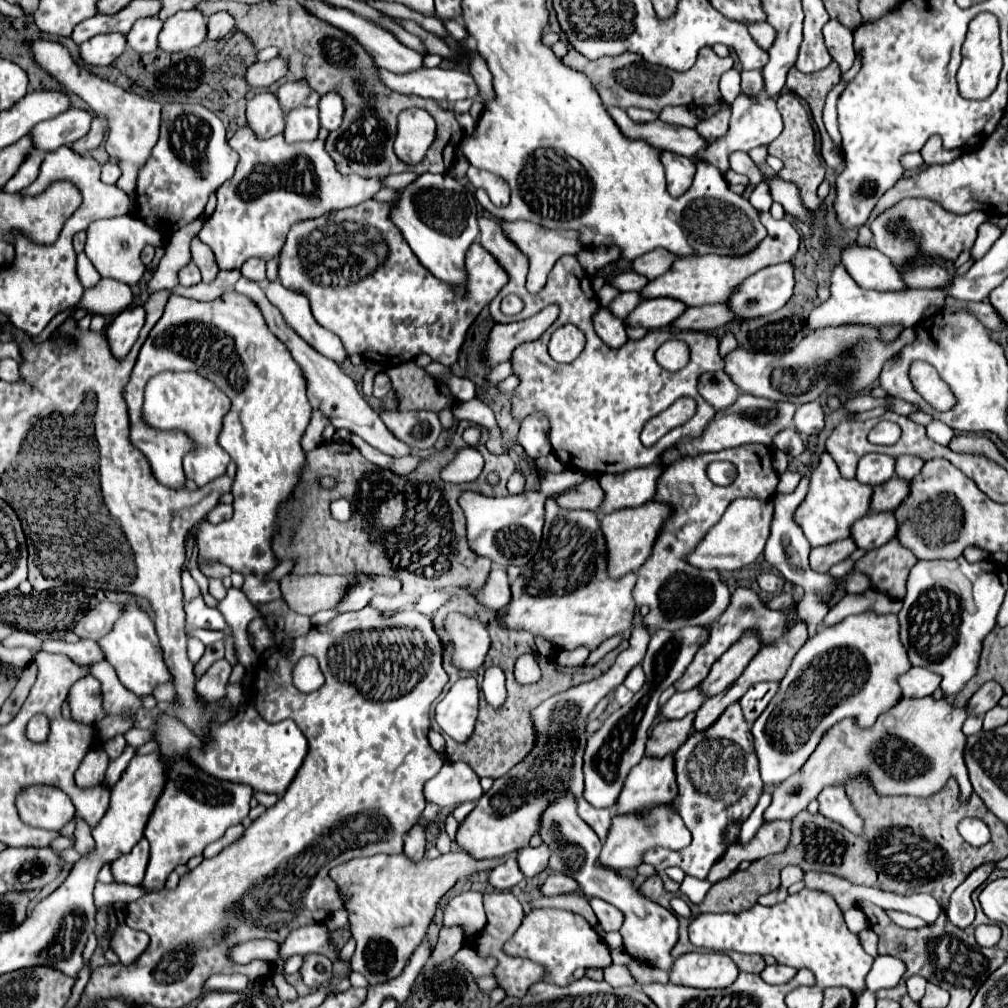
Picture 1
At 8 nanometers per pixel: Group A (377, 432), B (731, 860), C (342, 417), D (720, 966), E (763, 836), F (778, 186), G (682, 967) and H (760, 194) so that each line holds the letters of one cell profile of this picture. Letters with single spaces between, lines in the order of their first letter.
A C
B E
D G
F
H

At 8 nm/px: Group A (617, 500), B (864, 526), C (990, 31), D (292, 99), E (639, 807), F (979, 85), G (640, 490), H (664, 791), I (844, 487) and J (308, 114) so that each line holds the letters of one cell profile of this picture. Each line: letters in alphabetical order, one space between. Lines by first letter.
A G
B
C F
D
E H
I
J

